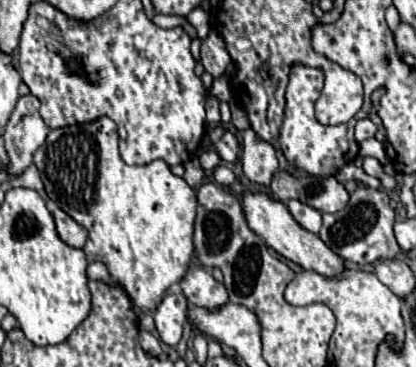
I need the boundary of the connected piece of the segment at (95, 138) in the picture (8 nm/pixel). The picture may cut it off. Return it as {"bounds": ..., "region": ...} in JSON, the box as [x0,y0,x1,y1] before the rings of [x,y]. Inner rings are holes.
{"bounds":[34,118,198,312],"region":[[[100,118],[92,124],[52,130],[46,142],[36,150],[34,164],[40,170],[50,200],[54,200],[70,218],[88,230],[86,248],[82,248],[86,258],[90,262],[102,260],[108,266],[108,272],[124,286],[138,312],[154,312],[168,288],[186,276],[188,264],[194,256],[192,234],[198,202],[186,180],[174,176],[162,160],[154,160],[146,166],[124,164],[118,154],[116,124],[108,118]]]}

